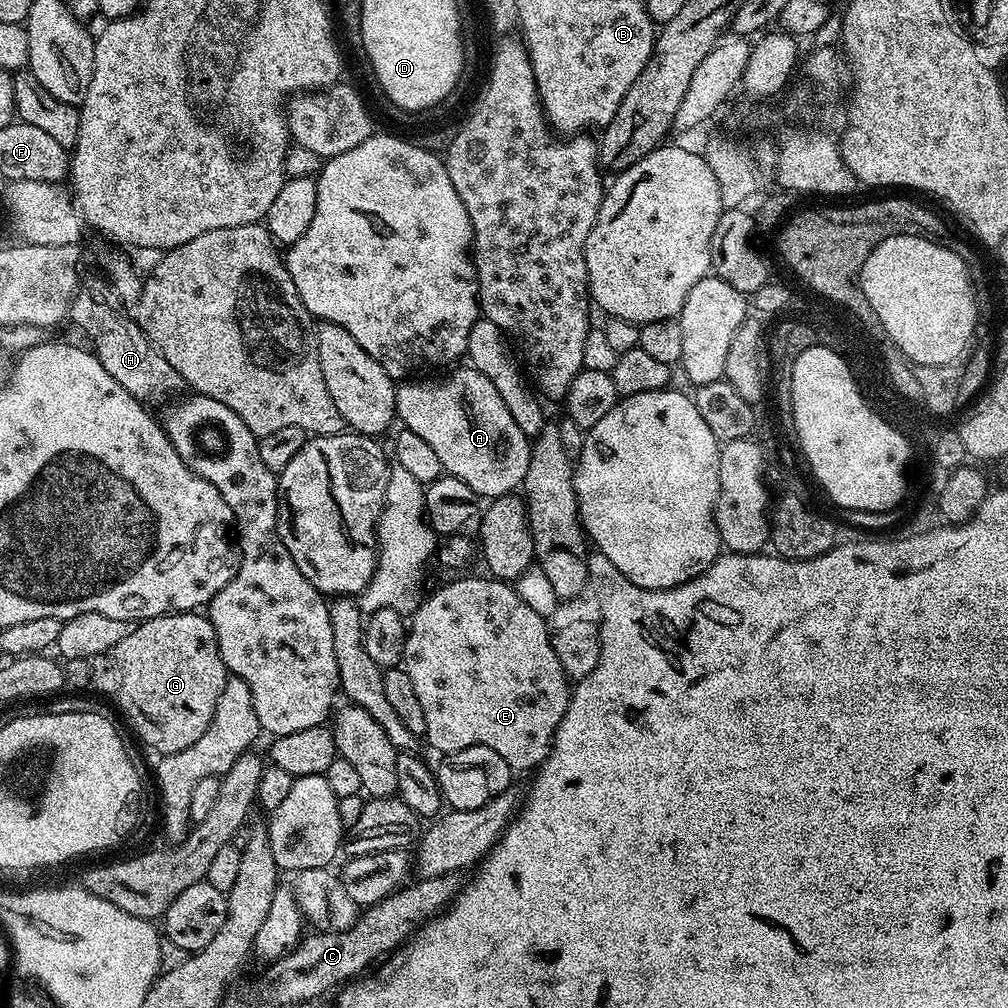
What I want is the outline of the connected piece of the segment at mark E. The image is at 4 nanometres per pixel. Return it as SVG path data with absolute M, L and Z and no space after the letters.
M491 575L464 576L461 580L452 580L441 588L436 588L432 593L421 599L420 605L415 612L411 613L410 623L406 628L404 638L404 658L402 667L406 674L410 674L410 683L414 686L414 694L422 706L422 714L426 718L426 730L423 739L439 754L466 750L466 746L490 746L494 754L506 758L513 773L531 773L543 764L552 748L552 739L556 736L558 726L568 709L568 698L570 695L570 681L568 675L562 670L562 664L558 662L558 654L552 645L552 636L548 632L549 621L538 614L538 610L526 606L522 598L516 593L511 583L493 578Z

